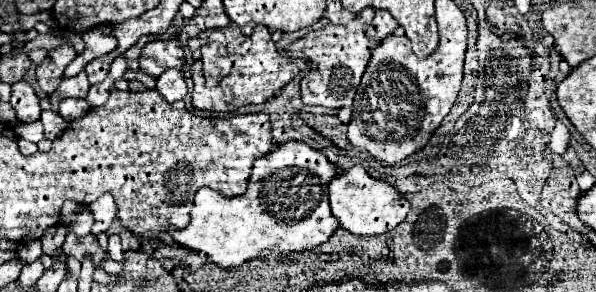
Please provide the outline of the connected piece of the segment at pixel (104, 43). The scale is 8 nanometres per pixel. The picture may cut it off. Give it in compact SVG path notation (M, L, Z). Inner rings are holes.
M92 28L82 34L82 40L86 44L84 52L78 54L74 58L74 62L66 68L64 72L64 78L70 78L70 76L76 76L80 70L86 68L88 62L112 52L117 46L117 40L112 35L104 35L98 28Z

